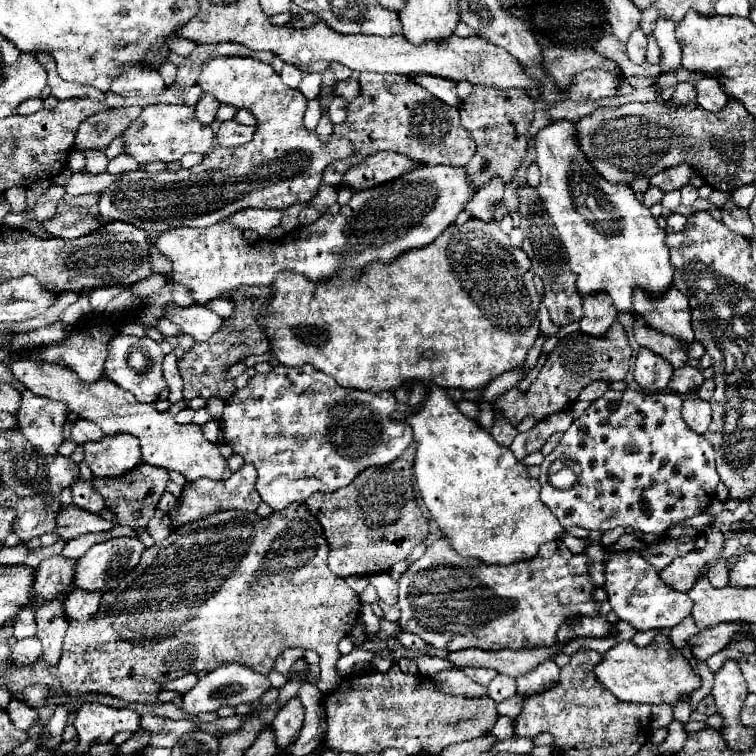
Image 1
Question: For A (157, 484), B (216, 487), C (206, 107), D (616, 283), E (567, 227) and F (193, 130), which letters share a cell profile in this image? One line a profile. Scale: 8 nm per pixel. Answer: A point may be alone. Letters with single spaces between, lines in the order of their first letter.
A
B
C
D E
F

